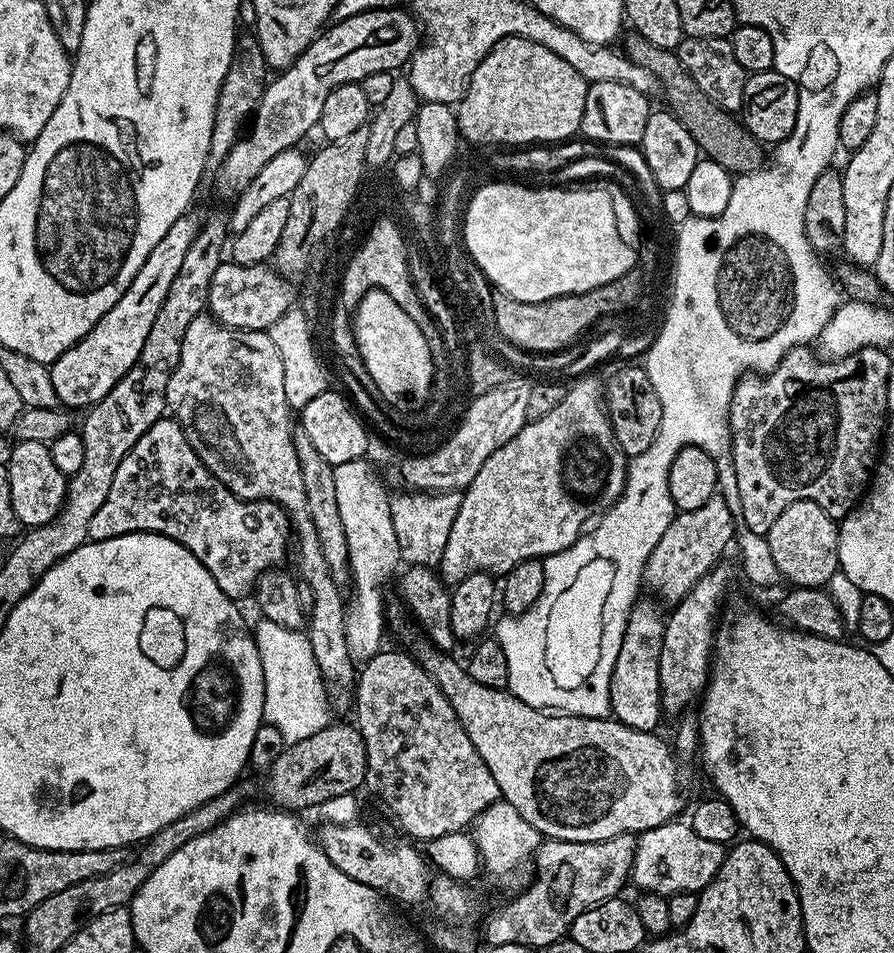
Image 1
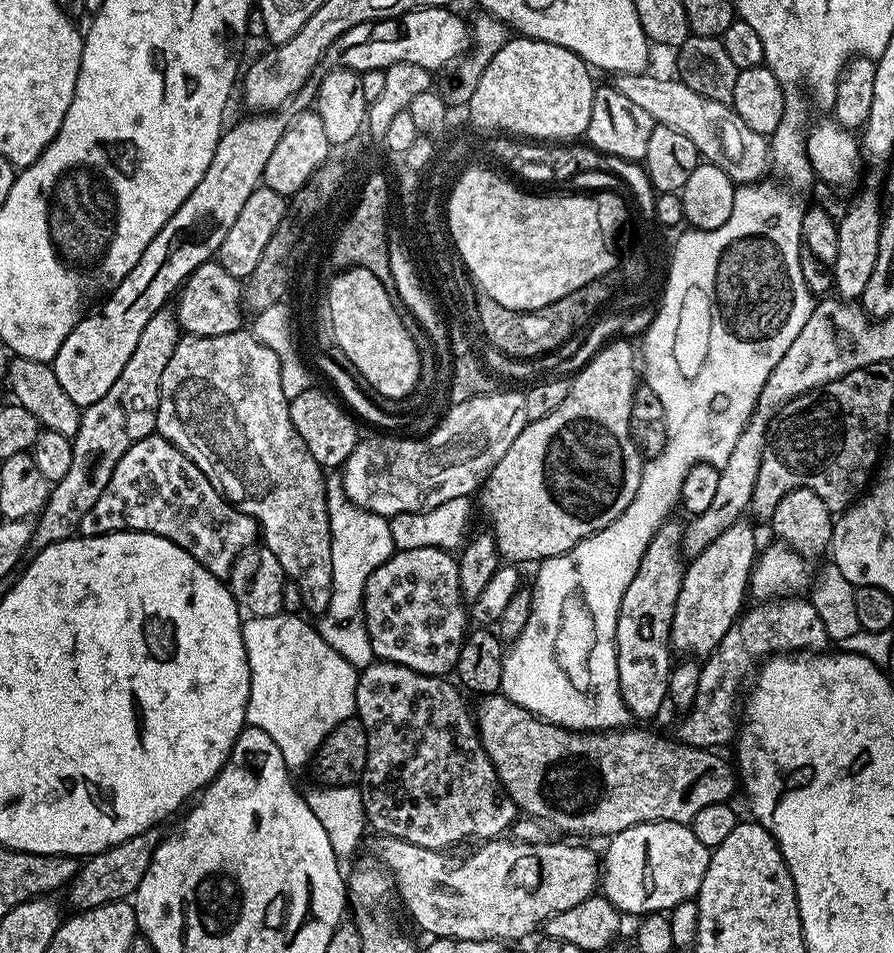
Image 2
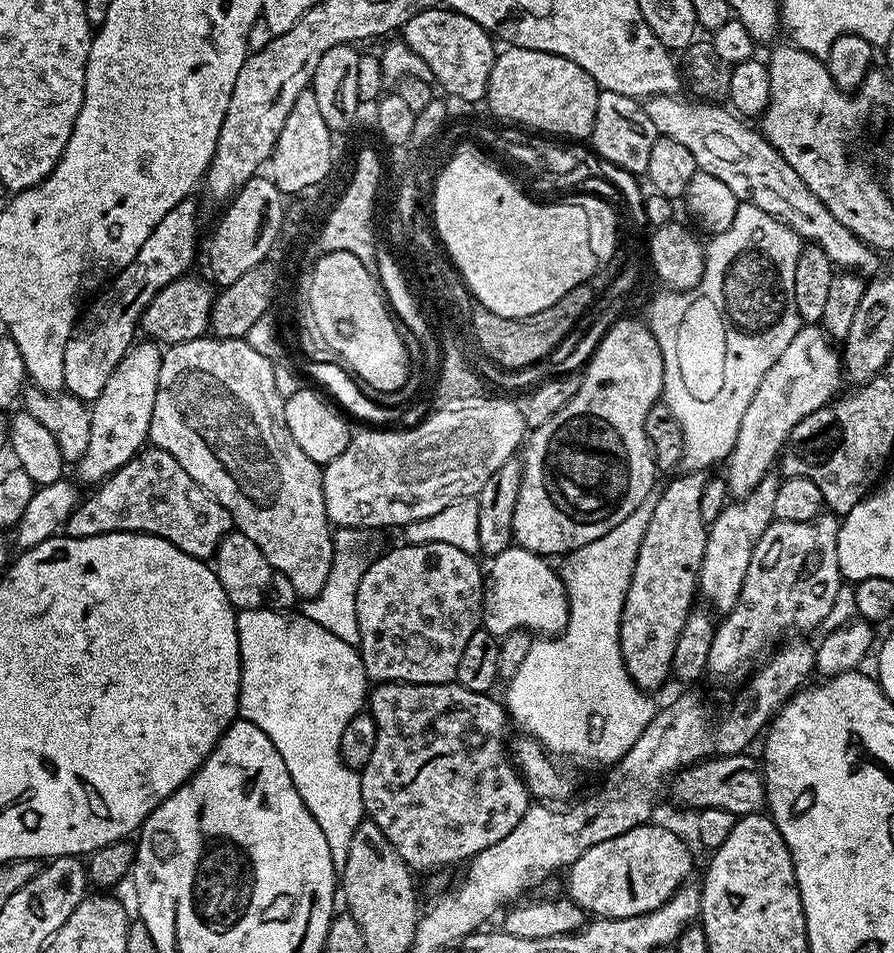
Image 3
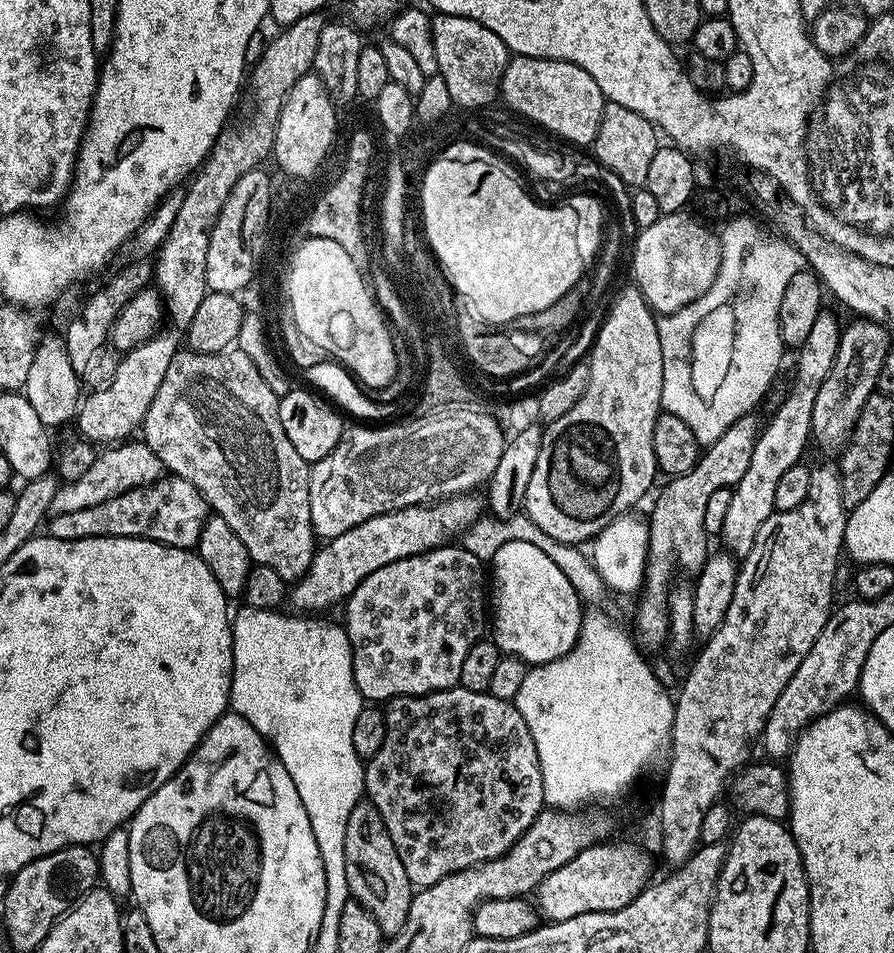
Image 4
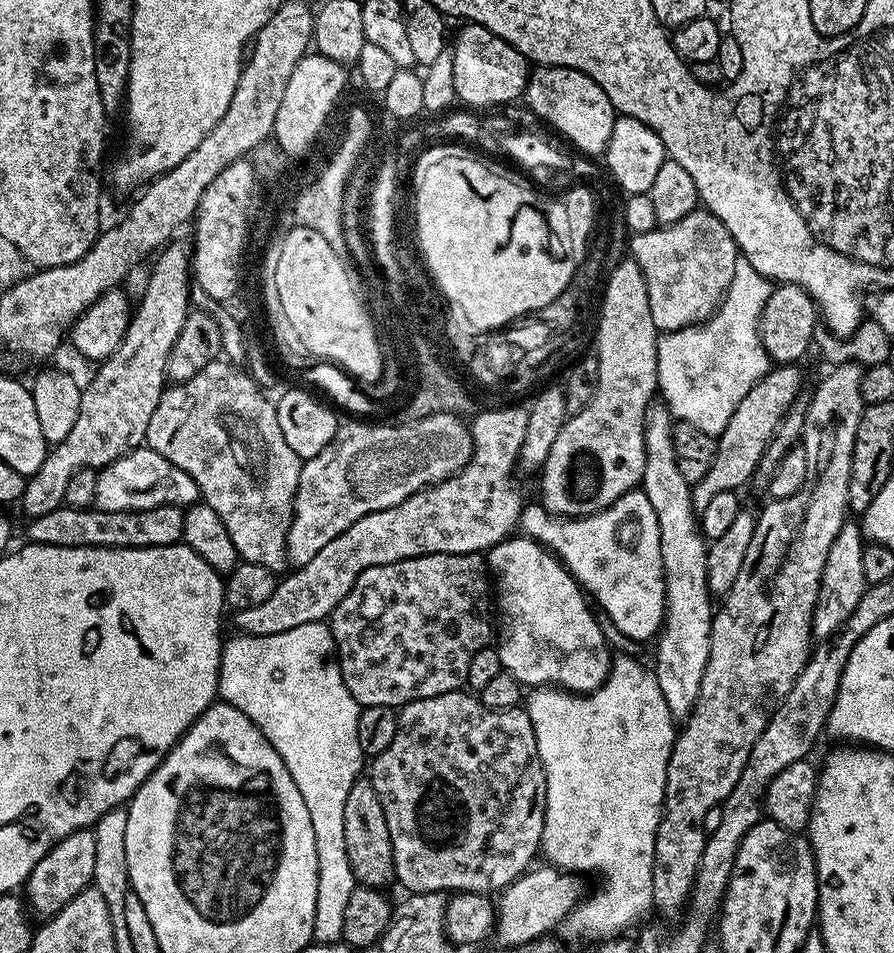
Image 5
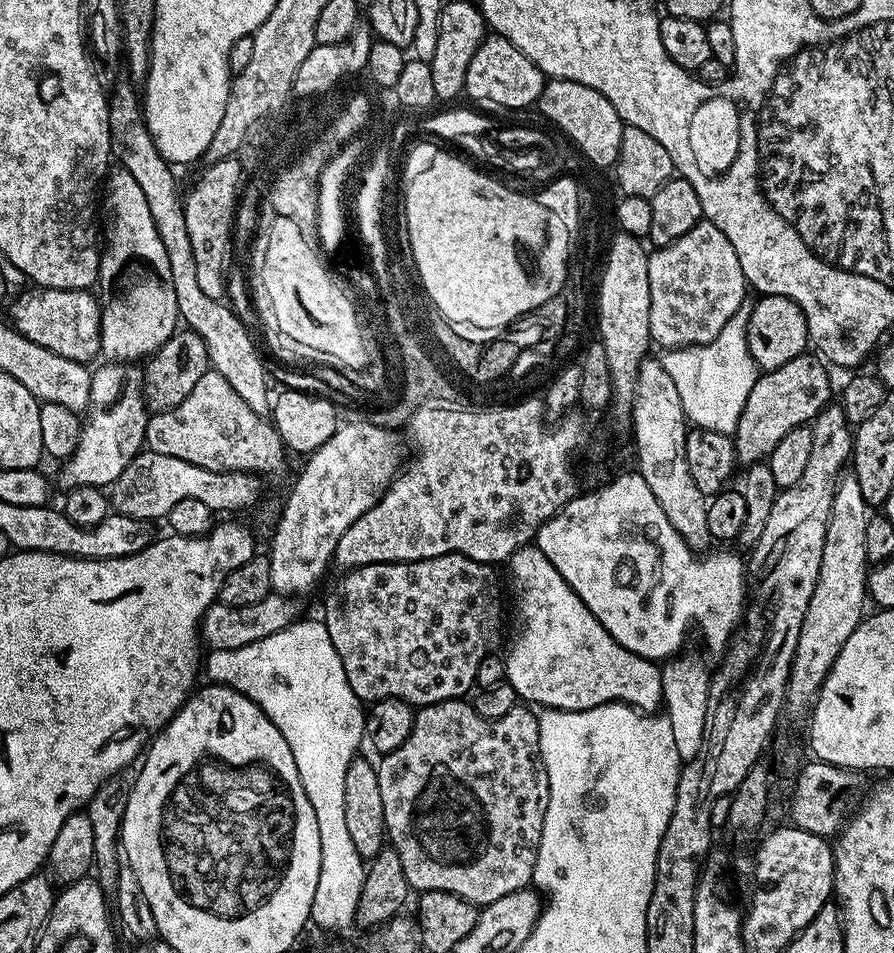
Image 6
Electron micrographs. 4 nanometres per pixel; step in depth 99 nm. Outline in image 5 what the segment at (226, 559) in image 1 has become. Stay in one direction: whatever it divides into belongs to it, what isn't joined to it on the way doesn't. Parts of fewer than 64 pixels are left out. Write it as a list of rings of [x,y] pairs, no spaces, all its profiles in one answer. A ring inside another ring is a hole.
[[[163,504],[141,512],[102,512],[61,506],[50,514],[31,517],[27,539],[46,546],[86,546],[87,548],[157,548],[181,543],[184,514],[175,504]]]

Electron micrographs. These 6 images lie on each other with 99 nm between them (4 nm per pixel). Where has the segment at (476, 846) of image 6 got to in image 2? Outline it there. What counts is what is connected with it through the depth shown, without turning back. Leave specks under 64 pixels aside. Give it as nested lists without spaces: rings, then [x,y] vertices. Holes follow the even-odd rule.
[[[376,660],[368,668],[363,669],[356,677],[356,711],[355,715],[362,722],[368,739],[368,757],[366,758],[366,770],[359,782],[360,797],[364,803],[364,818],[369,825],[376,827],[375,831],[382,836],[402,838],[406,842],[414,842],[414,846],[423,848],[435,848],[437,850],[449,850],[455,844],[463,840],[476,840],[475,842],[487,842],[503,837],[511,829],[518,819],[518,809],[508,793],[500,785],[498,774],[486,754],[486,750],[480,741],[480,732],[476,728],[473,709],[468,708],[464,701],[465,693],[451,679],[442,676],[427,676],[418,670],[410,670],[406,666],[398,666],[394,662]]]

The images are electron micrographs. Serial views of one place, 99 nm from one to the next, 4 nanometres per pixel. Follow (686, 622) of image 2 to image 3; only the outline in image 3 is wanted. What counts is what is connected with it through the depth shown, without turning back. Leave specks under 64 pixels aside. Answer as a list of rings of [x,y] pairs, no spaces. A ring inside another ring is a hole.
[[[769,474],[750,490],[745,497],[731,501],[722,510],[718,518],[710,525],[707,525],[708,537],[706,538],[706,550],[702,554],[702,566],[700,567],[700,583],[698,592],[701,597],[705,596],[720,614],[726,614],[738,602],[738,594],[742,594],[742,582],[746,582],[746,570],[750,570],[750,558],[754,558],[754,546],[762,534],[772,525],[774,519],[774,498],[778,498],[778,486],[781,477],[776,474]]]

